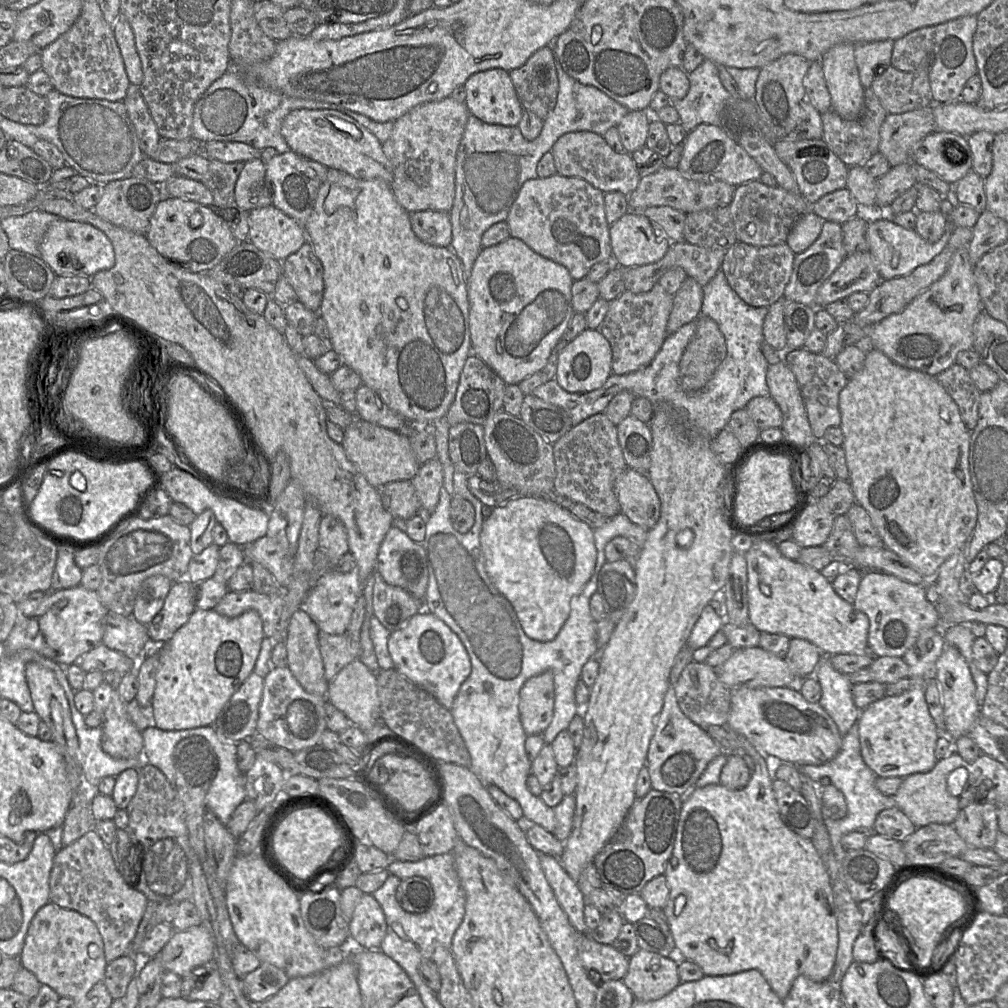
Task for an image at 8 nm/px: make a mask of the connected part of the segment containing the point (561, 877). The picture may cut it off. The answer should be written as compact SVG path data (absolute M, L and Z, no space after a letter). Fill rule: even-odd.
M540 853L539 858L545 877L570 924L579 933L587 933L584 919L587 902L577 882L564 870L559 858L544 853Z

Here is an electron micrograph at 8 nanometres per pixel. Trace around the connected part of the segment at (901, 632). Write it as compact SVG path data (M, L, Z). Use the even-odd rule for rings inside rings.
M881 571L862 573L854 608L869 618L868 646L875 657L903 657L924 629L940 628L940 615L924 585L915 585Z

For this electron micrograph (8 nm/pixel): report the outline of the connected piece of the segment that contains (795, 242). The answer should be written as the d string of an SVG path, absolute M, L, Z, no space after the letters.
M812 211L806 212L793 225L786 243L795 255L807 250L820 236L823 220Z

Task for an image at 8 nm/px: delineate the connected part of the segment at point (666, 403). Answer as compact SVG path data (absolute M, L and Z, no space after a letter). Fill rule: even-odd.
M719 270L702 289L701 314L717 323L725 338L727 355L701 390L686 393L678 383L680 360L696 331L694 320L666 336L662 347L647 366L623 375L611 373L605 383L596 390L583 393L567 392L553 378L534 389L530 395L563 409L572 425L576 426L590 416L602 413L615 395L627 391L635 397L647 398L654 409L663 409L687 433L712 441L725 428L733 412L745 408L755 397L770 396L766 383L769 364L761 351L761 344L765 341L763 322L768 307L753 307L744 302L730 287L722 270Z

